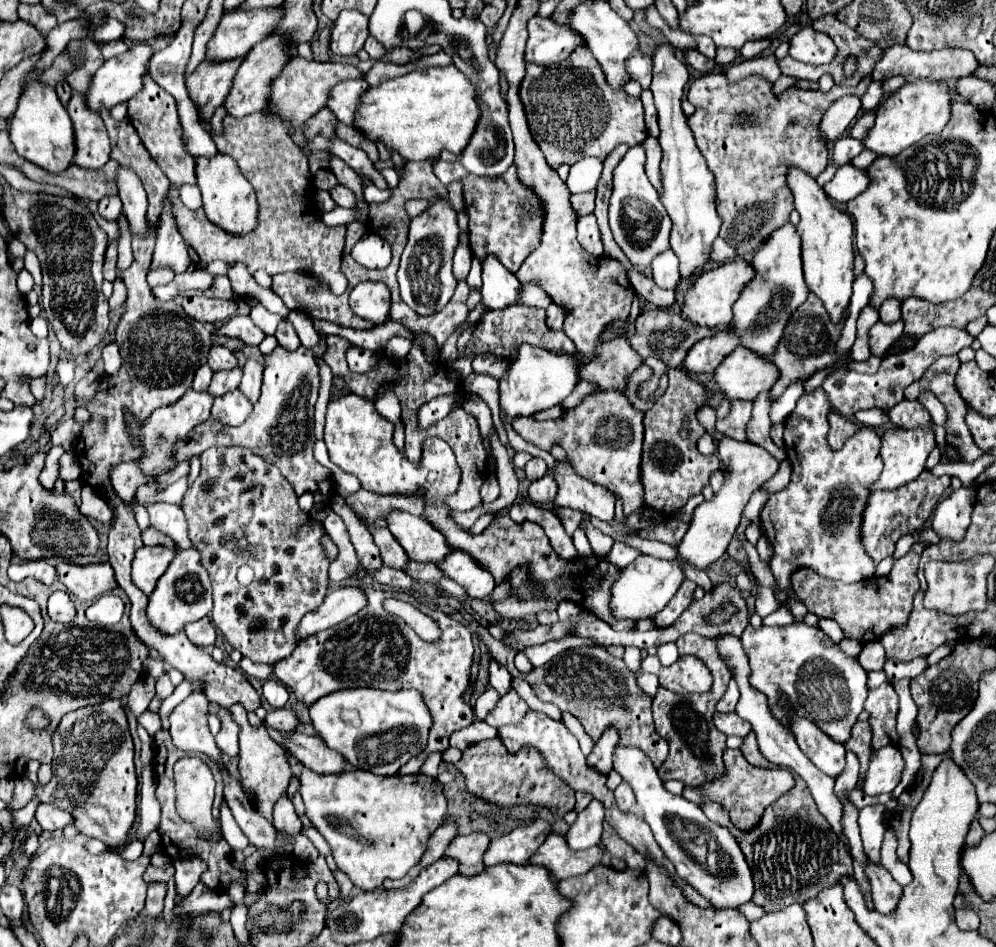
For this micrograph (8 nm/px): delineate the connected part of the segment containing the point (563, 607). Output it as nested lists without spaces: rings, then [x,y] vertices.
[[[562,602],[558,606],[558,616],[560,620],[570,620],[570,618],[578,618],[582,614],[582,610],[578,608],[578,604],[572,604],[572,602]]]

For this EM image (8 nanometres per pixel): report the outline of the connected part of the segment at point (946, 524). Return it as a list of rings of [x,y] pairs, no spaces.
[[[958,488],[944,498],[932,518],[932,528],[940,538],[960,540],[970,524],[970,512],[974,506],[974,490]]]

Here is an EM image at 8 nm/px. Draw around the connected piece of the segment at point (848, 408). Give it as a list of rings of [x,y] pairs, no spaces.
[[[936,328],[928,334],[924,334],[914,348],[902,352],[902,354],[890,354],[882,360],[880,370],[876,374],[858,374],[854,370],[840,370],[840,372],[832,372],[822,388],[826,390],[834,410],[846,418],[854,416],[858,410],[868,410],[868,408],[882,408],[882,410],[890,410],[892,406],[896,406],[902,398],[904,398],[904,388],[916,380],[920,380],[920,376],[930,368],[930,364],[940,358],[940,356],[948,356],[948,354],[958,354],[962,348],[972,346],[974,336],[970,336],[966,330],[960,328]]]

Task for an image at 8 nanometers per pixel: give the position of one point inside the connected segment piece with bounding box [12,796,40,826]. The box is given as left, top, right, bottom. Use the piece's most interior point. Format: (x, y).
(23, 817)

